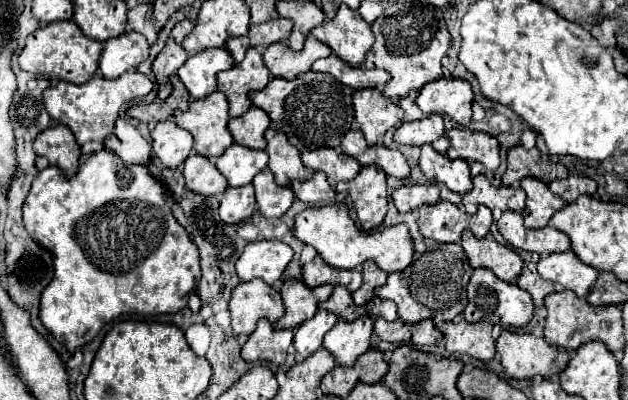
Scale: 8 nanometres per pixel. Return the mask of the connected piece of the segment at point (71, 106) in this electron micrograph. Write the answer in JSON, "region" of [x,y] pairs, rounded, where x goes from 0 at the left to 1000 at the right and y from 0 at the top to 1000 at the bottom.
{"region":[[[202,178],[186,198],[167,198],[154,183],[151,193],[145,193],[145,203],[132,208],[132,213],[94,203],[88,218],[72,223],[68,253],[72,253],[75,283],[88,303],[107,313],[116,328],[126,363],[135,363],[142,353],[164,358],[170,343],[177,343],[183,303],[189,293],[189,268],[196,258],[225,248],[240,228],[244,228],[244,208],[237,203],[237,193],[225,188],[221,178]]]}

